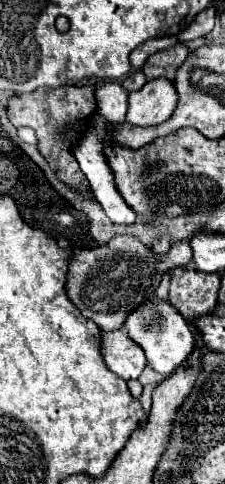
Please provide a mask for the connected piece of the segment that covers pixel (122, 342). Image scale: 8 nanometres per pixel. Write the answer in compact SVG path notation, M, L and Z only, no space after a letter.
M111 330L109 334L101 334L101 354L105 366L123 380L137 378L145 364L143 350L129 340L125 330Z

